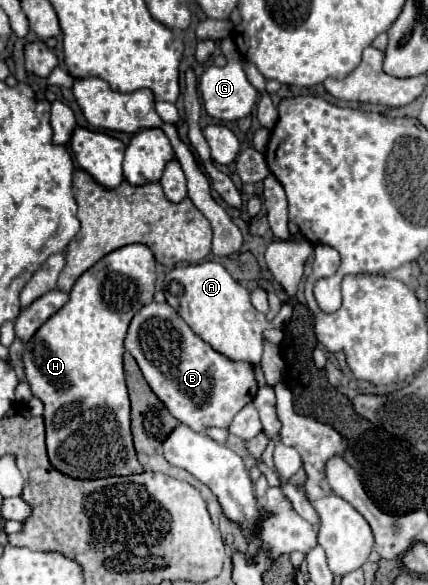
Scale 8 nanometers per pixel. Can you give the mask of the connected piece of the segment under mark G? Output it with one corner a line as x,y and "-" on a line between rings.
240,56
240,60
228,60
224,68
214,66
214,64
208,66
199,79
198,90
204,100
206,112
212,118
220,118
226,122
248,116
256,104
256,98
258,98
258,90
248,82
246,72
242,68
242,56

